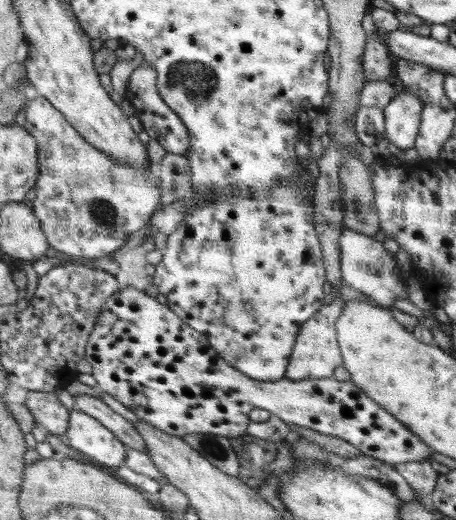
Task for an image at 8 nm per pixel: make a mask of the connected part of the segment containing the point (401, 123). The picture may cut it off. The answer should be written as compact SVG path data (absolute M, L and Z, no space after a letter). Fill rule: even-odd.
M402 92L383 109L386 140L398 150L414 148L414 138L418 138L418 126L422 123L423 102L416 94Z

